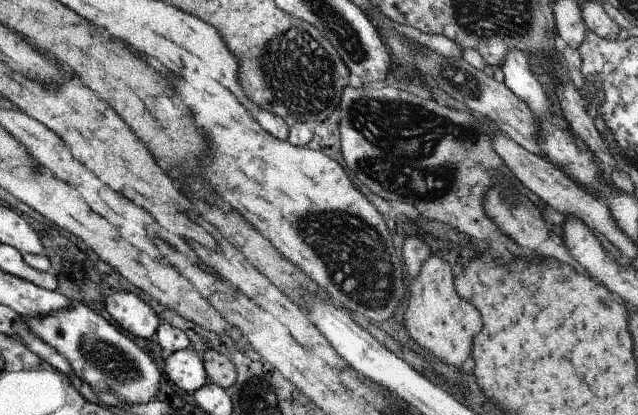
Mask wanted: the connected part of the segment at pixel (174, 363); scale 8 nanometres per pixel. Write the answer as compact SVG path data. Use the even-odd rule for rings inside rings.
M190 347L188 350L178 350L172 355L167 354L165 359L166 376L177 387L193 394L205 387L206 372L204 372L202 360L194 350L190 350Z

